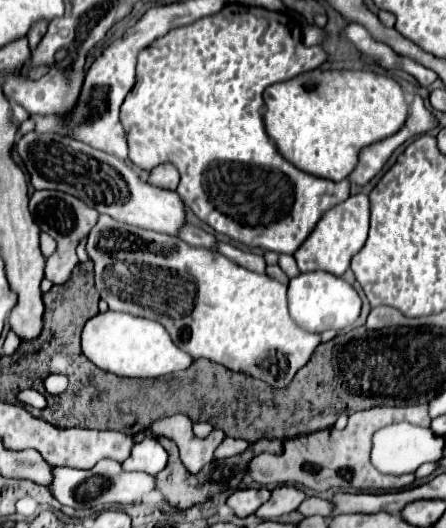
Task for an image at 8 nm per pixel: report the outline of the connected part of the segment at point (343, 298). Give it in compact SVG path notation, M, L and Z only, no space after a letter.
M311 271L311 273L301 273L299 277L293 277L289 281L289 291L287 291L287 305L289 305L289 315L293 321L311 333L323 333L327 329L341 331L349 325L353 325L359 317L361 311L361 297L359 293L341 277L327 273L327 271Z

